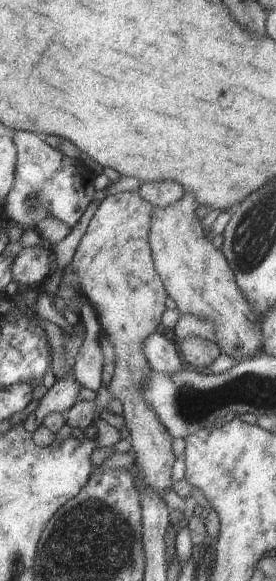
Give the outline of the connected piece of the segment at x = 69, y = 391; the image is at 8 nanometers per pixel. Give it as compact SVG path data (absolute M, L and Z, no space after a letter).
M73 375L57 379L55 385L48 389L46 396L41 398L37 409L27 416L23 424L25 430L33 433L42 426L47 414L70 410L79 400L79 391L82 387Z

